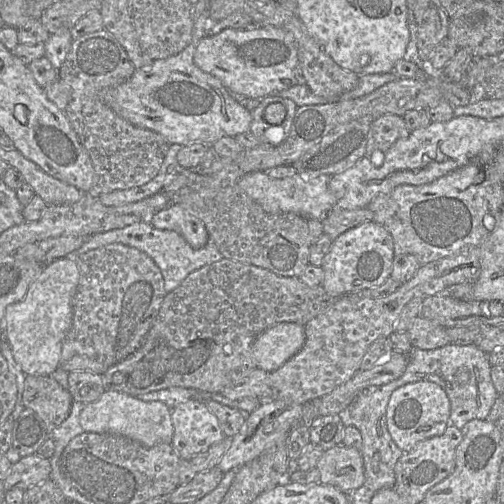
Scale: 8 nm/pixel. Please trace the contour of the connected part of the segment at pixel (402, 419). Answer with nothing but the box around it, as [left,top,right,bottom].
[386,381,451,452]

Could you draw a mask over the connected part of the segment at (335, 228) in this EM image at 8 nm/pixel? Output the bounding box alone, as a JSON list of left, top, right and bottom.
[322,207,373,241]

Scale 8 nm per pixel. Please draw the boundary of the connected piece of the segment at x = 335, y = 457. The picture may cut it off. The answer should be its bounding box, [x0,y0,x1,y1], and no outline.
[316,445,365,491]

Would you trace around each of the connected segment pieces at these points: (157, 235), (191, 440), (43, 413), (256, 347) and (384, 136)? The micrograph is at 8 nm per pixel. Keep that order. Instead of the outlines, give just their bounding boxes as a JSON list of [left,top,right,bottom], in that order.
[[66,222,223,293],[171,401,225,460],[22,375,73,432],[252,322,305,373],[365,114,410,159]]

